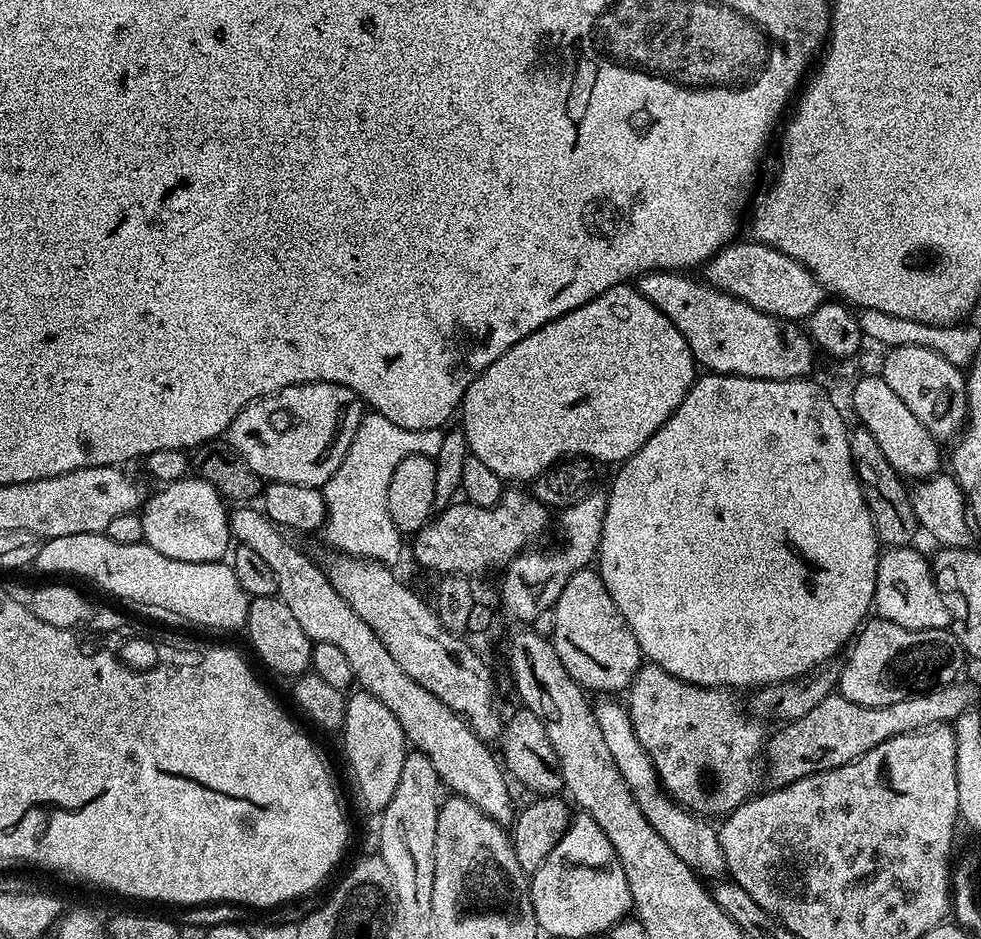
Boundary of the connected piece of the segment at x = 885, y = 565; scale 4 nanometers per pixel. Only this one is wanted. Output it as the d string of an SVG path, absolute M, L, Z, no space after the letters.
M885 547L880 554L876 575L874 608L879 619L889 620L910 630L942 630L953 623L952 611L932 577L929 557L915 552L915 547Z

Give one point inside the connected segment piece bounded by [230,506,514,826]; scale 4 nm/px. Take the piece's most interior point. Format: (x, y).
(466, 766)

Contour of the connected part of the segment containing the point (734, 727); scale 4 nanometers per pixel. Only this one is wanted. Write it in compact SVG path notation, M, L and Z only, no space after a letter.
M648 662L641 666L636 672L636 676L632 679L632 683L629 684L626 689L626 695L628 695L628 700L626 699L628 717L634 726L634 734L638 736L638 742L642 742L646 754L650 754L650 758L654 762L654 770L658 774L661 784L664 785L665 792L667 792L676 803L681 804L682 807L688 809L689 812L701 818L712 818L708 816L727 818L732 811L757 795L759 788L756 787L759 786L760 780L762 784L766 776L766 768L762 763L762 757L766 752L766 732L764 736L765 725L749 715L745 705L743 708L743 706L732 697L735 695L733 695L731 691L723 688L703 688L702 686L691 684L685 680L679 680L670 674L666 674L666 670L662 670L658 665Z

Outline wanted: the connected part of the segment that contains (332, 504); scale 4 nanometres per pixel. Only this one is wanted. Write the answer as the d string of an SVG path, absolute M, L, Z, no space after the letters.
M369 411L365 415L354 434L354 442L350 442L346 458L342 458L342 466L334 470L322 489L328 511L322 537L332 550L396 566L400 560L402 533L394 526L394 518L390 518L390 506L386 502L386 494L390 494L390 478L394 478L394 470L398 470L398 462L402 462L402 458L435 458L443 437L444 432L438 428L406 430L402 426L394 426L394 422L381 412Z

